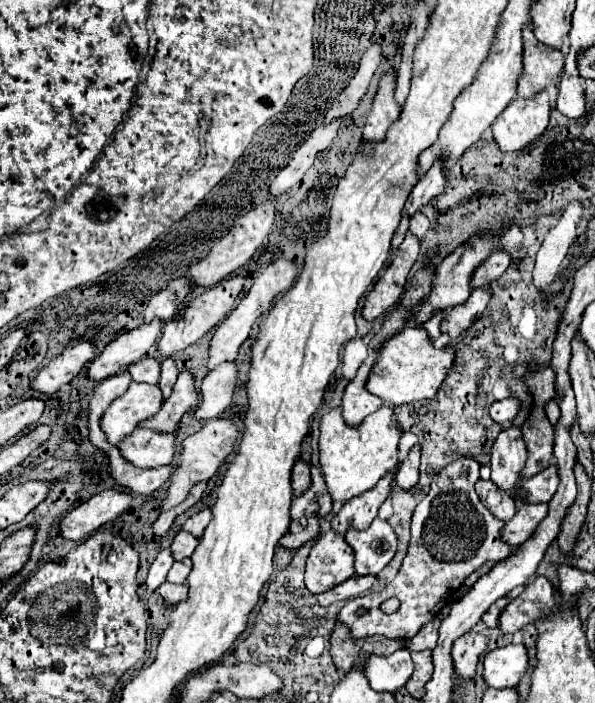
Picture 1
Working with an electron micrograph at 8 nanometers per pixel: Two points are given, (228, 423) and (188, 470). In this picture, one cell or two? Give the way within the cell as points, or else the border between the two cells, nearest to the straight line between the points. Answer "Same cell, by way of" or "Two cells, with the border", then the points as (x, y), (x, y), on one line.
Same cell, by way of (215, 440)

